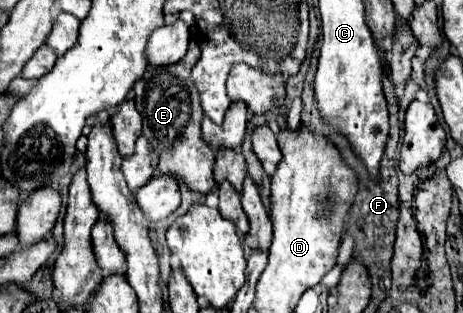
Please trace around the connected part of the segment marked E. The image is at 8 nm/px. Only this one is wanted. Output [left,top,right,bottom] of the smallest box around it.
[135,40,215,196]

